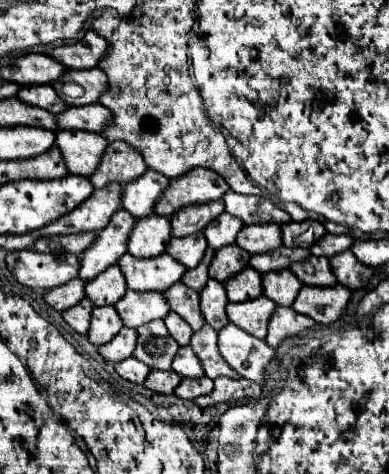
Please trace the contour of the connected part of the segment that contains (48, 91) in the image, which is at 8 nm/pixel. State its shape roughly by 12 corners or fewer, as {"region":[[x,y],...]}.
{"region":[[52,85],[20,87],[24,103],[54,115],[68,109]]}

